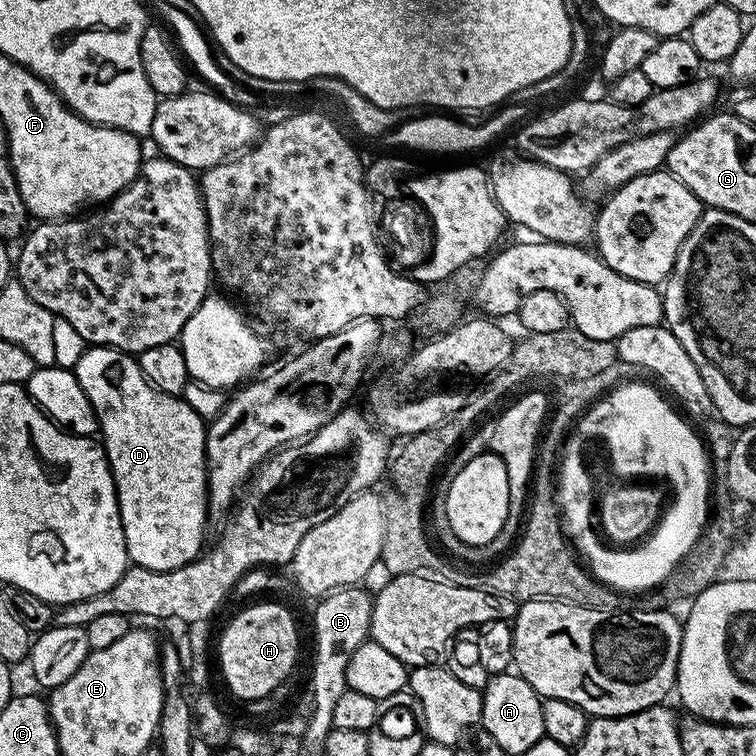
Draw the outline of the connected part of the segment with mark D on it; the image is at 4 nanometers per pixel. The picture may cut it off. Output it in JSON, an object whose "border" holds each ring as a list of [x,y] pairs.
{"border":[[[85,347],[74,371],[78,386],[82,386],[86,398],[90,398],[90,406],[94,406],[100,423],[99,435],[104,435],[102,443],[116,483],[129,561],[146,570],[163,572],[186,566],[201,555],[205,547],[204,523],[210,520],[205,417],[199,416],[187,400],[160,392],[144,377],[136,356],[116,348]]]}

